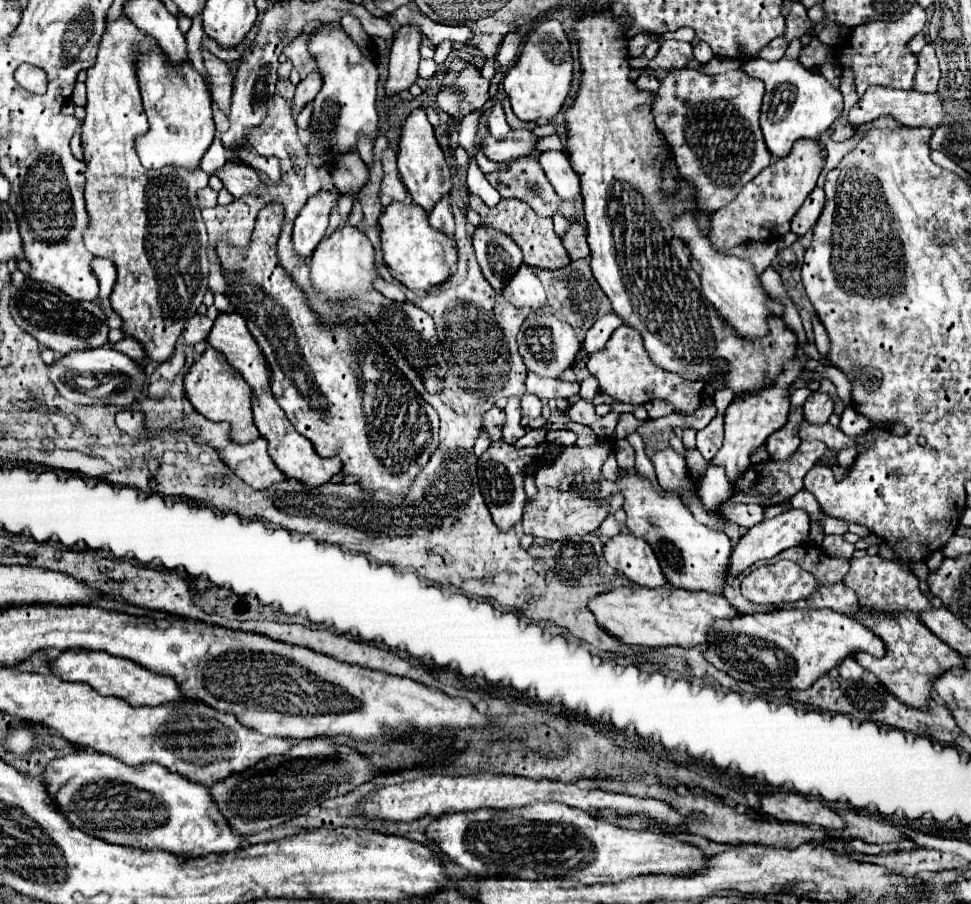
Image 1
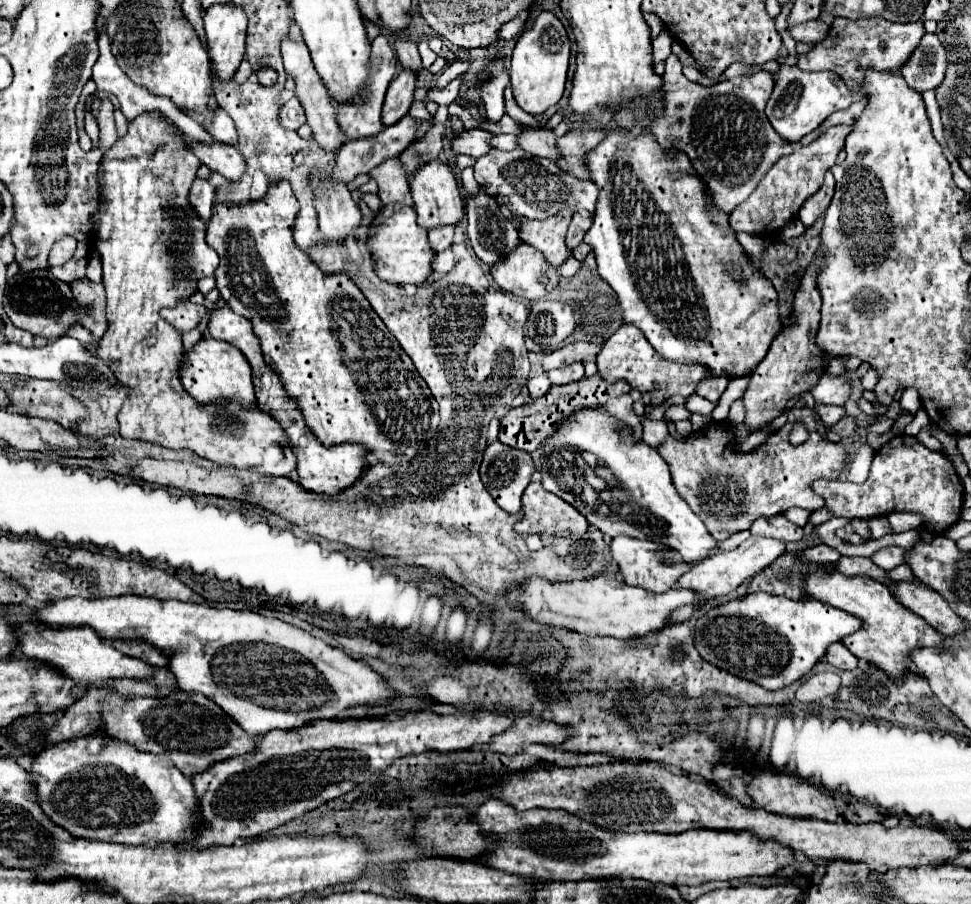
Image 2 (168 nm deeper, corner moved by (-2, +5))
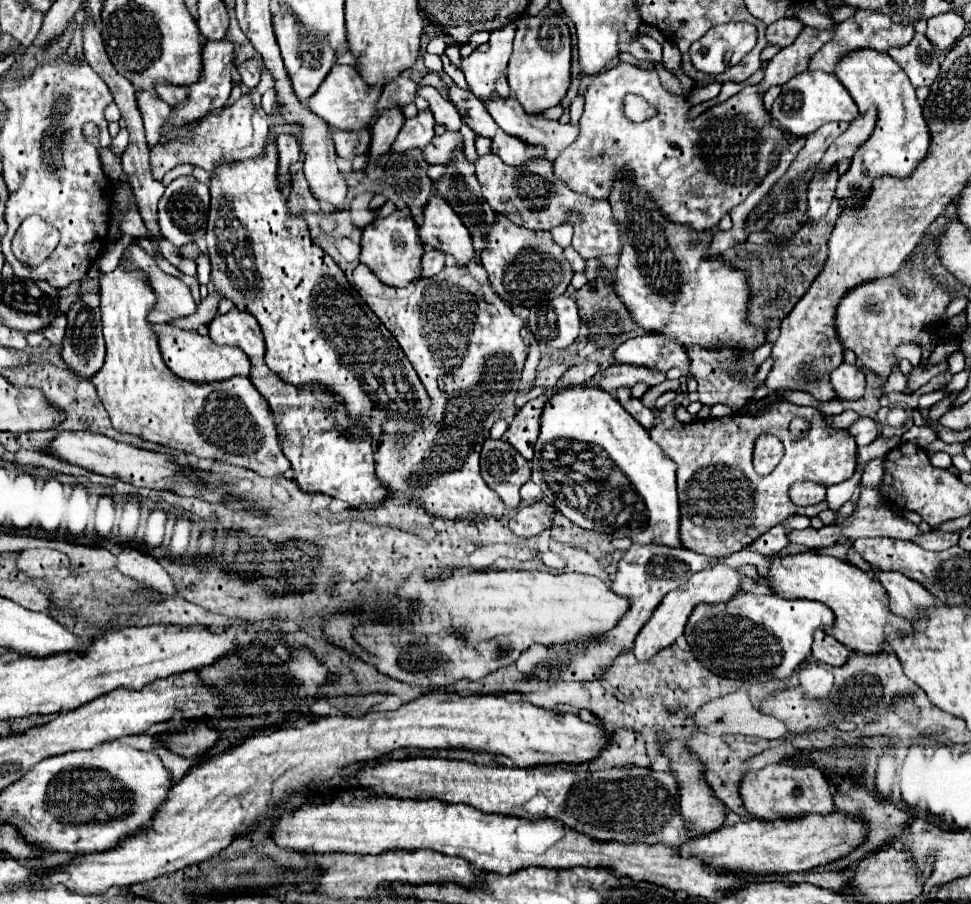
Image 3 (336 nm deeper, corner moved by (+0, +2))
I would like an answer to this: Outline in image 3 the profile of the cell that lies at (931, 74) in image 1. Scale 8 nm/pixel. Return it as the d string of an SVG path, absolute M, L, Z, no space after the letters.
M917 33L909 45L889 49L889 55L907 73L913 87L929 87L937 79L941 55L925 35Z

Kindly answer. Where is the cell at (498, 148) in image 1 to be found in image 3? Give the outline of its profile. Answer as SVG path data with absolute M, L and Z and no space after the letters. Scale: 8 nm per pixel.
M445 131L441 137L433 137L433 141L423 149L425 159L435 165L435 163L449 163L453 159L453 151L463 147L463 135Z

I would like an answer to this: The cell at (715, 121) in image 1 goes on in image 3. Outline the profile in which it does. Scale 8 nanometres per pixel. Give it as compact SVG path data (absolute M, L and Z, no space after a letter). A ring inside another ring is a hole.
M805 27L793 45L781 49L775 55L775 59L769 61L769 65L765 67L763 81L759 81L757 85L743 87L737 95L729 97L723 103L709 107L707 111L703 111L695 119L689 119L691 103L685 97L669 93L661 85L657 71L641 71L631 63L619 63L617 67L595 75L589 81L587 91L585 91L585 111L579 119L577 141L573 141L573 145L569 145L569 149L563 149L559 153L559 157L553 161L555 175L559 179L563 179L569 189L573 189L577 193L585 193L593 199L607 199L615 173L623 169L623 171L629 171L633 175L633 181L639 185L639 189L647 191L655 199L659 211L667 219L671 219L675 223L687 223L699 231L717 227L719 221L723 219L723 215L729 213L739 203L743 203L747 199L747 195L769 173L773 149L779 147L783 151L789 145L783 131L773 125L773 121L771 121L771 117L763 105L761 91L765 93L769 87L783 85L791 77L795 77L797 73L803 73L807 69L807 63L813 57L813 53L819 51L821 45L825 45L829 41L831 31L833 29L817 31L817 29ZM627 93L641 95L657 113L643 123L629 121L625 117L625 111L623 111L623 99Z

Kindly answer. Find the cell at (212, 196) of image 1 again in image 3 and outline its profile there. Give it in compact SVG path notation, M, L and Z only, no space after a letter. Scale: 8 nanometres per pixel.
M193 175L177 177L165 187L165 193L159 201L159 227L163 237L175 247L181 247L191 241L201 241L205 237L205 225L209 215L209 187L199 183Z

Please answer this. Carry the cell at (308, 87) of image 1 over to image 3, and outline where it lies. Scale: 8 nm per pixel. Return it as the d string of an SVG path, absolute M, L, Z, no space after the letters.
M281 133L275 139L277 151L279 151L279 177L283 177L287 183L291 183L291 167L299 161L299 145L295 135Z

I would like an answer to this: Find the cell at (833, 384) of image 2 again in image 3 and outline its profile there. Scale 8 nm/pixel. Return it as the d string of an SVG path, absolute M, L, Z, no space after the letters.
M839 365L831 373L831 385L837 399L861 399L865 391L865 375L857 365Z

